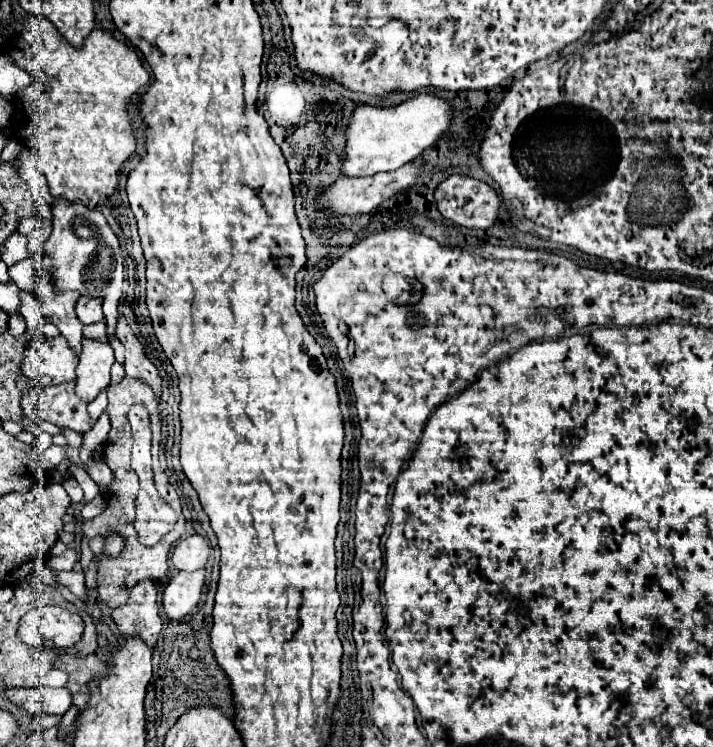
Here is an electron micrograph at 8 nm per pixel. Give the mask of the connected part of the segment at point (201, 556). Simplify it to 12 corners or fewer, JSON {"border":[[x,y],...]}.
{"border":[[200,534],[180,540],[174,568],[204,568],[210,546]]}

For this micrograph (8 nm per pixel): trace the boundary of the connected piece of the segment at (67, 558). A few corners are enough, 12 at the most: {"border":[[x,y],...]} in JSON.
{"border":[[66,550],[48,560],[50,570],[72,570],[80,556]]}

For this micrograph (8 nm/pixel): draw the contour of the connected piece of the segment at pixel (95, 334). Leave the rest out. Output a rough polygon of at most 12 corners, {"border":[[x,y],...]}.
{"border":[[106,320],[84,326],[87,338],[107,342]]}

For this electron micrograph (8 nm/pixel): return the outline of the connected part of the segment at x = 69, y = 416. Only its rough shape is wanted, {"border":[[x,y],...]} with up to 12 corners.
{"border":[[74,382],[42,388],[36,412],[82,434],[94,426]]}

